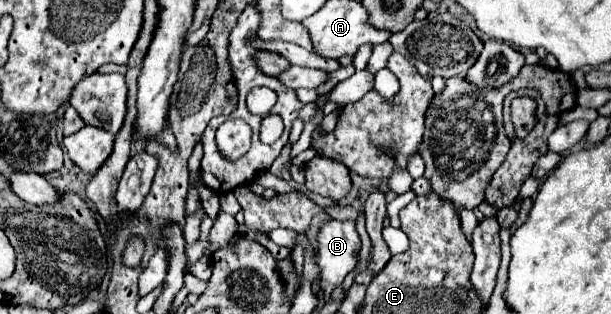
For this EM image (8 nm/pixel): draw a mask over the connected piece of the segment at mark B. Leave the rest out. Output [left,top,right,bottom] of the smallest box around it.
[313,221,361,287]

